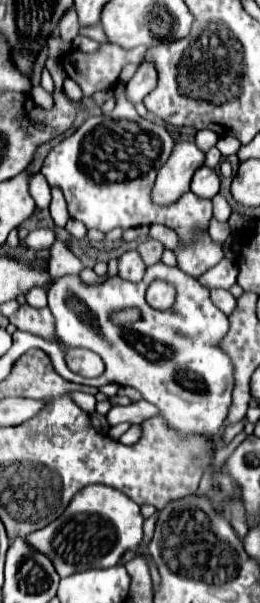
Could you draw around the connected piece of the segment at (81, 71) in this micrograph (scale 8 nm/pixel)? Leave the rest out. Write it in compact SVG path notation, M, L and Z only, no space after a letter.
M102 43L94 53L82 53L74 49L62 57L62 69L82 87L84 97L90 97L96 91L114 87L118 83L122 67L140 61L144 57L144 51L146 47L128 51L110 43Z

